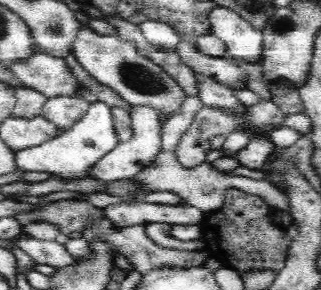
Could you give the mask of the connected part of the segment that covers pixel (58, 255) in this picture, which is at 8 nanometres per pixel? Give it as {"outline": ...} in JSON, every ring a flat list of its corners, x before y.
{"outline":[[18,236,19,248,35,259,38,264,49,264,49,266,61,266,69,264,72,260,71,252,68,252,65,245,56,241,31,240]]}

